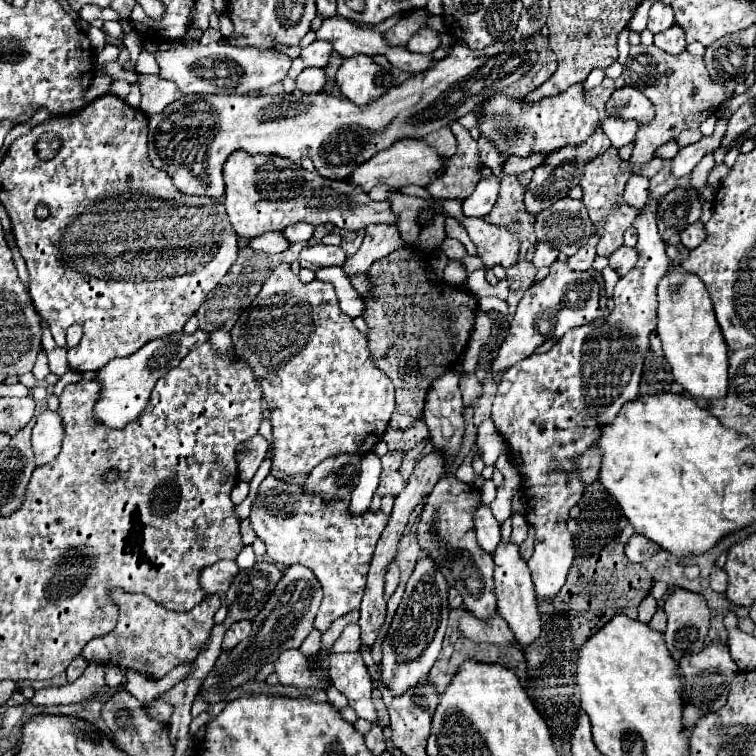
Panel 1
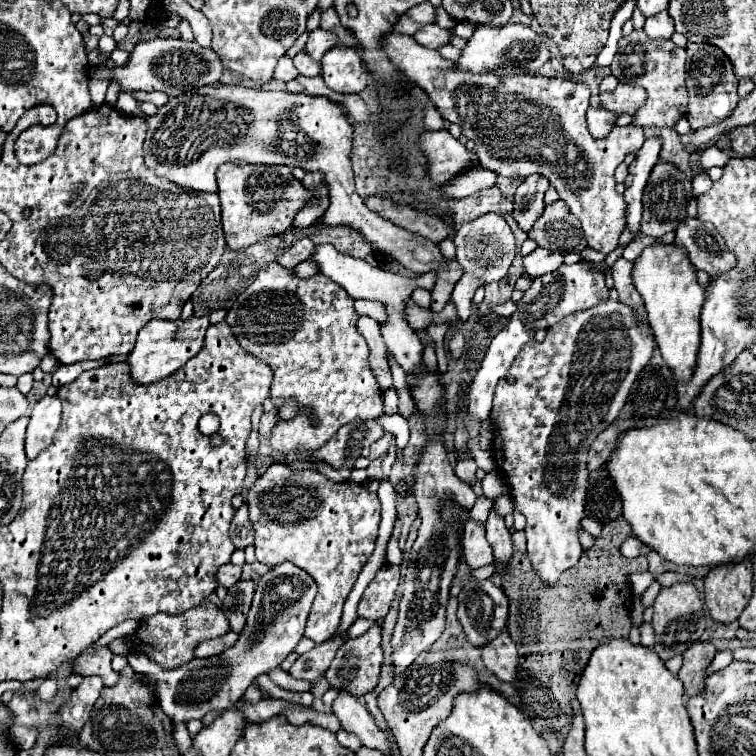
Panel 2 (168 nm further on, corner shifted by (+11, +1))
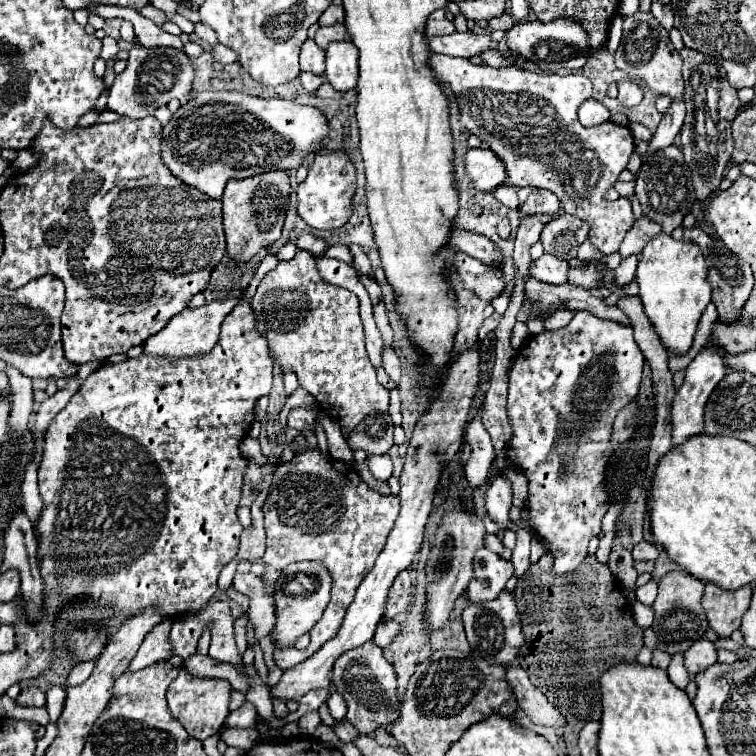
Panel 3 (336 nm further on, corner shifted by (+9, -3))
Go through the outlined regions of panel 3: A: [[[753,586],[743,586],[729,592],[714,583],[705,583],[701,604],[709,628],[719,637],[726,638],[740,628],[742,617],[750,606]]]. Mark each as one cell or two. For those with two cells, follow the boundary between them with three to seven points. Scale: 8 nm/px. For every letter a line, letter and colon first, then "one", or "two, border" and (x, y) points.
A: one

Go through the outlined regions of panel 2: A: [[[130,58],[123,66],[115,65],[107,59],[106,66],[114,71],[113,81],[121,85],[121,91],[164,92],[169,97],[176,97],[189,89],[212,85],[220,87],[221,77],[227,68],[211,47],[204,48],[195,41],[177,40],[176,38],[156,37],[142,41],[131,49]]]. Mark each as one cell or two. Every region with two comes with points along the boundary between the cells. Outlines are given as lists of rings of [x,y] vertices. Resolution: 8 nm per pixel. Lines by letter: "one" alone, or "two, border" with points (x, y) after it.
A: one

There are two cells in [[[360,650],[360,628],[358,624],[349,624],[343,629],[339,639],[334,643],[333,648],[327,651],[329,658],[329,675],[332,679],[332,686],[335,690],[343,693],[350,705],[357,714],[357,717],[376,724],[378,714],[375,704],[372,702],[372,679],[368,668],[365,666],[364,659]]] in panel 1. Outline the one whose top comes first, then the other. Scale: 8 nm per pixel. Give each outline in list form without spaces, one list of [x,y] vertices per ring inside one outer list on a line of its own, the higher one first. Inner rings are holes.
[[[349,624],[343,629],[339,639],[334,643],[332,652],[359,652],[360,628],[358,624]]]
[[[327,651],[329,675],[335,690],[343,693],[357,717],[376,724],[378,714],[372,702],[372,679],[360,652]]]

